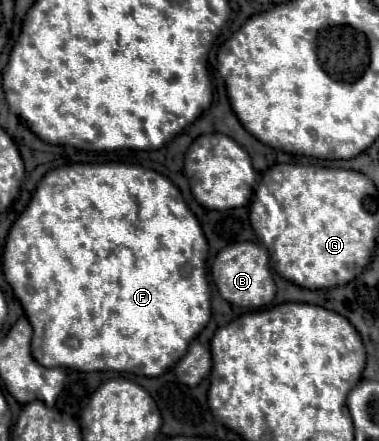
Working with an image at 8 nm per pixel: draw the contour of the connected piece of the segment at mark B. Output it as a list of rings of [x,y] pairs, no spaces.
[[[236,242],[220,250],[212,264],[212,278],[220,296],[236,306],[260,308],[270,304],[276,294],[276,286],[268,266],[268,250],[256,242]]]

